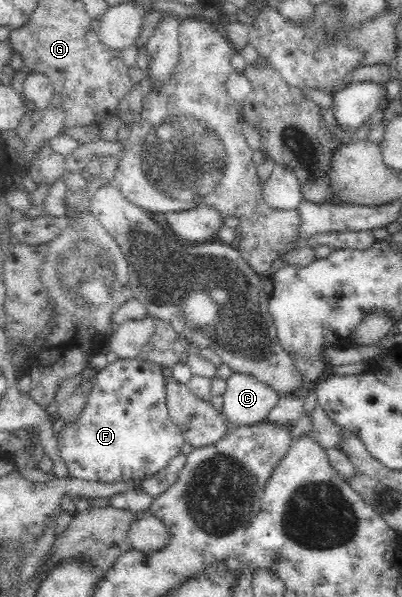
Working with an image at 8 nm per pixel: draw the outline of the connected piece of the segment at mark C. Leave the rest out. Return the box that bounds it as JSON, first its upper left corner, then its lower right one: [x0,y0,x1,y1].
[223,372,281,427]

